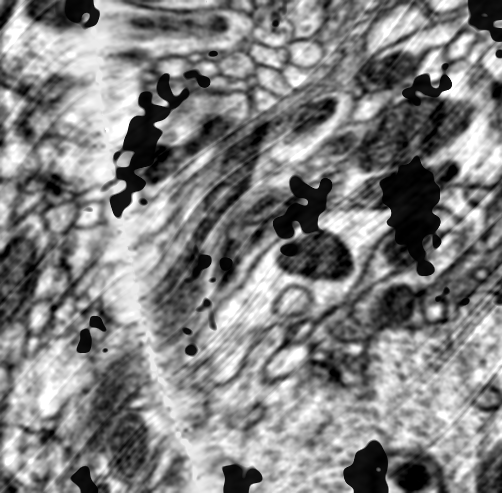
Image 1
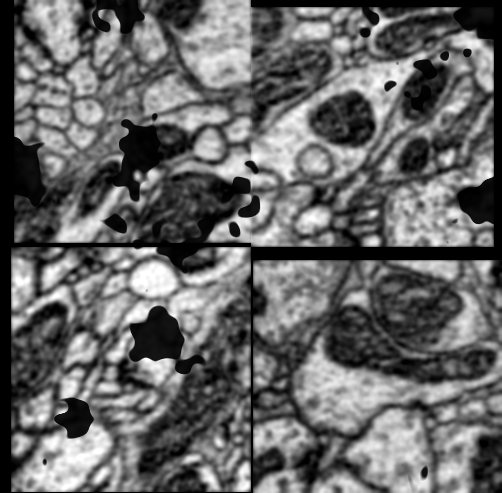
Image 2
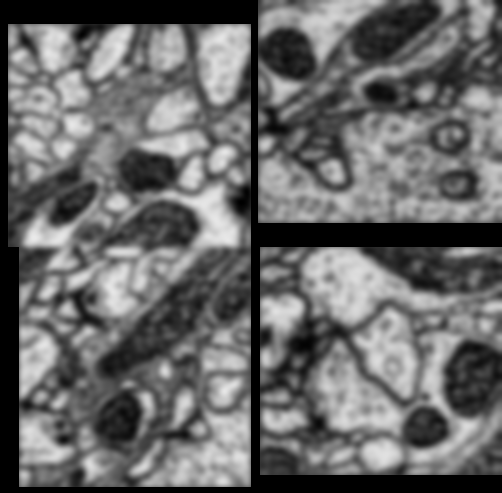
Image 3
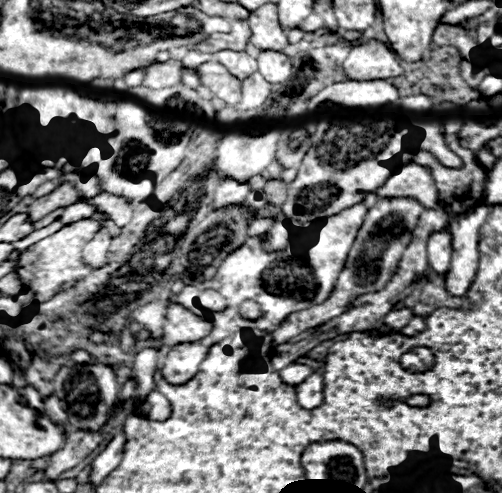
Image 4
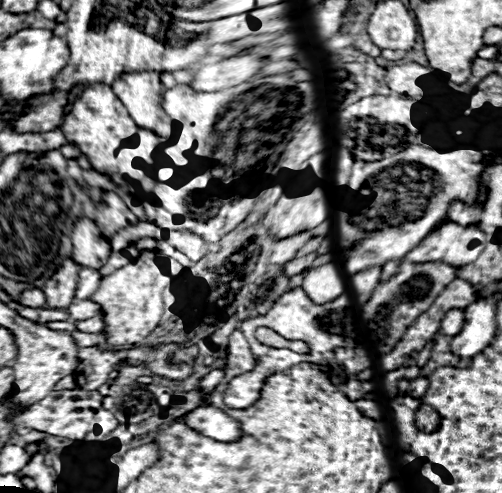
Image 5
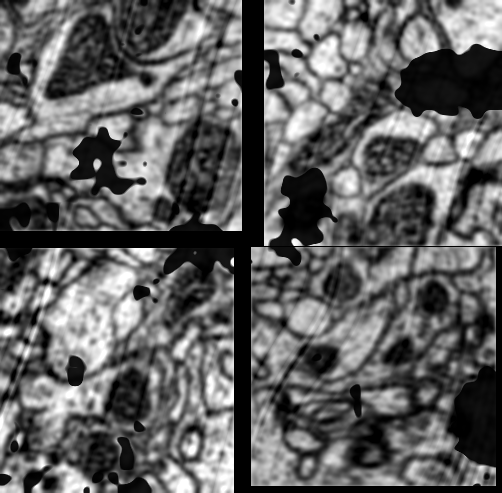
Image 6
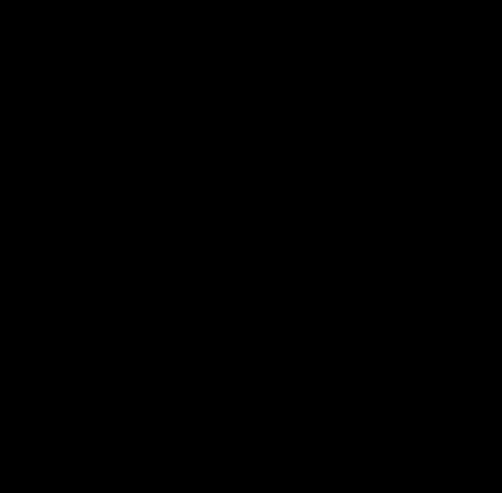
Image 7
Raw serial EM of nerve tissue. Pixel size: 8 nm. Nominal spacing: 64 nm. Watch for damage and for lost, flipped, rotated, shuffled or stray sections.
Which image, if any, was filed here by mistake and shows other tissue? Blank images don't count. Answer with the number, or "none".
none

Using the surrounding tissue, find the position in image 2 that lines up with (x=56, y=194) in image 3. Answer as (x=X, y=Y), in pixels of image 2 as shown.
(x=75, y=187)

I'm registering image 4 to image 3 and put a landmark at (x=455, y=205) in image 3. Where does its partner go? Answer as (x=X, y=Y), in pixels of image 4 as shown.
(x=424, y=419)

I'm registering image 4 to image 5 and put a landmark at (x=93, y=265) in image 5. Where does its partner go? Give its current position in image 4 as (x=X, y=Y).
(x=11, y=237)

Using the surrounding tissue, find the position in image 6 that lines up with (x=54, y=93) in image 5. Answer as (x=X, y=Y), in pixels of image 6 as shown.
(x=27, y=146)

